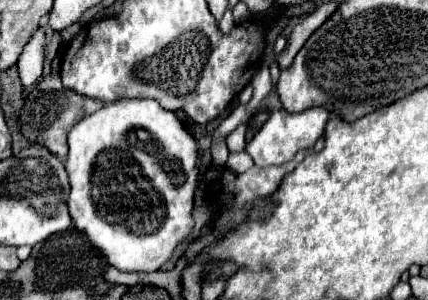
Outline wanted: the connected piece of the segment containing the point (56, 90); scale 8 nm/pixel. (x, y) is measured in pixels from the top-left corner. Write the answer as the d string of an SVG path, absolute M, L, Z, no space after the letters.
M50 73L48 77L44 77L28 95L26 95L26 103L18 115L18 127L22 131L22 135L30 141L42 143L48 147L50 153L54 153L60 161L66 161L68 157L68 143L66 143L66 135L68 131L86 115L98 111L104 105L104 101L100 99L92 99L92 97L82 97L70 89L66 89L60 81L58 73Z

